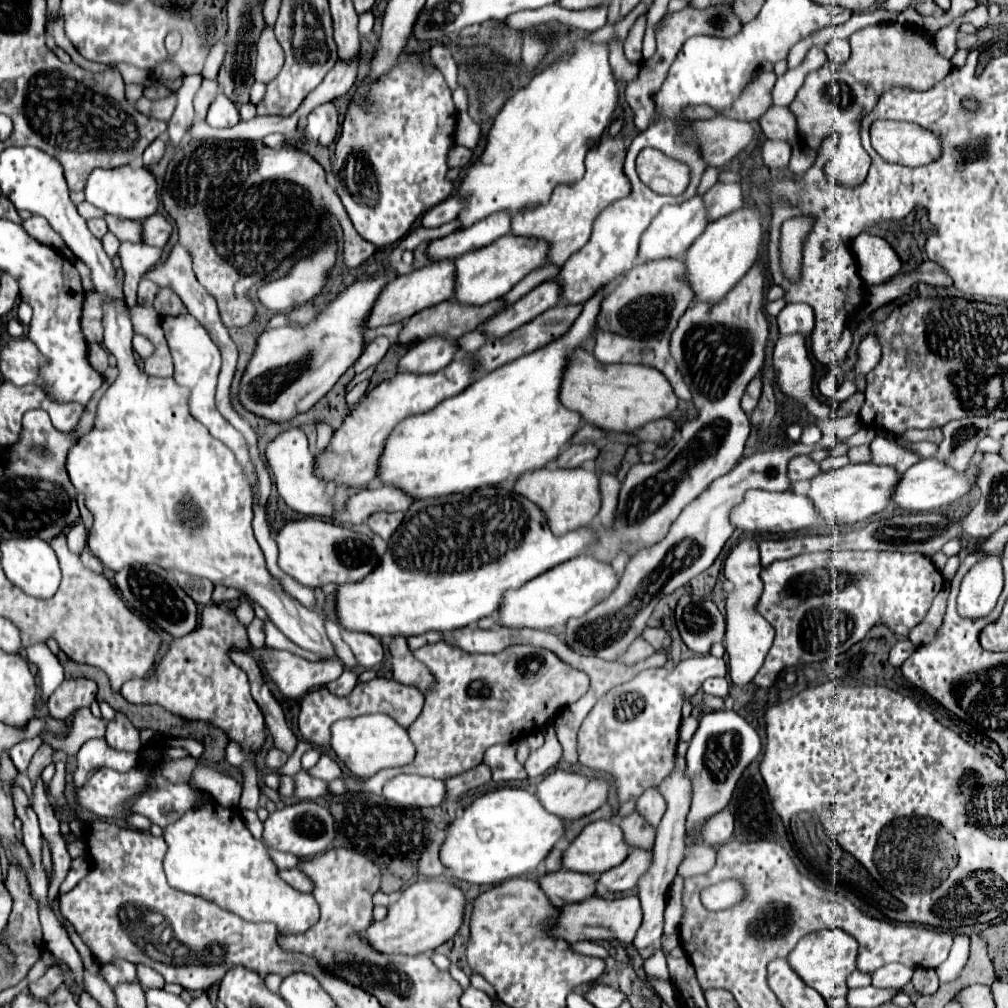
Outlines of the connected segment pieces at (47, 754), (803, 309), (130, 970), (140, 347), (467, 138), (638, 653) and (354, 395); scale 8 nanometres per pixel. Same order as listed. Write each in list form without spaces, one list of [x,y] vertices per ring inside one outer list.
[[[42,744],[42,746],[36,750],[36,754],[34,754],[32,762],[30,762],[28,776],[34,780],[38,774],[42,774],[42,770],[44,770],[48,764],[52,764],[52,756],[54,756],[54,748],[52,748],[50,744]]]
[[[786,304],[776,318],[778,334],[802,334],[808,336],[814,328],[814,310],[808,304]]]
[[[112,962],[112,964],[106,964],[106,966],[100,966],[102,968],[102,976],[104,980],[114,988],[118,986],[118,982],[138,982],[136,978],[136,966],[130,964],[130,962]]]
[[[136,334],[134,336],[134,350],[140,354],[140,358],[148,358],[154,352],[154,346],[152,346],[152,342],[146,336]]]
[[[458,112],[458,130],[454,134],[456,144],[474,148],[480,138],[480,126],[468,116],[468,112]]]
[[[636,638],[632,644],[630,644],[630,648],[628,648],[628,652],[620,658],[620,662],[624,662],[624,664],[634,664],[634,662],[638,662],[638,660],[642,660],[642,658],[648,658],[650,654],[654,654],[656,650],[644,640],[644,638]]]
[[[364,380],[364,382],[360,382],[360,384],[356,384],[350,392],[348,392],[348,396],[346,396],[346,402],[350,404],[350,406],[354,406],[354,404],[358,404],[358,400],[364,396],[364,392],[366,392],[366,388],[368,388],[368,384],[370,384],[370,380]]]

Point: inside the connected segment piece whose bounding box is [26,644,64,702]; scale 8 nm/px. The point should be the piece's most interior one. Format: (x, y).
(49, 669)

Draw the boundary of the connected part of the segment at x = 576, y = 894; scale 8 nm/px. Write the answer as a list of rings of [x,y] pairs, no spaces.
[[[562,868],[558,872],[548,872],[546,876],[538,878],[538,886],[542,886],[542,892],[550,898],[550,904],[558,906],[580,902],[592,896],[596,878]]]

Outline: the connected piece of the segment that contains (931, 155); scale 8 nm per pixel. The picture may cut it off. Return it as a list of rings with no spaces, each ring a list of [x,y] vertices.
[[[876,120],[870,126],[870,138],[874,150],[888,162],[896,162],[896,164],[902,164],[900,148],[904,148],[906,166],[930,164],[942,154],[940,140],[918,124]]]

